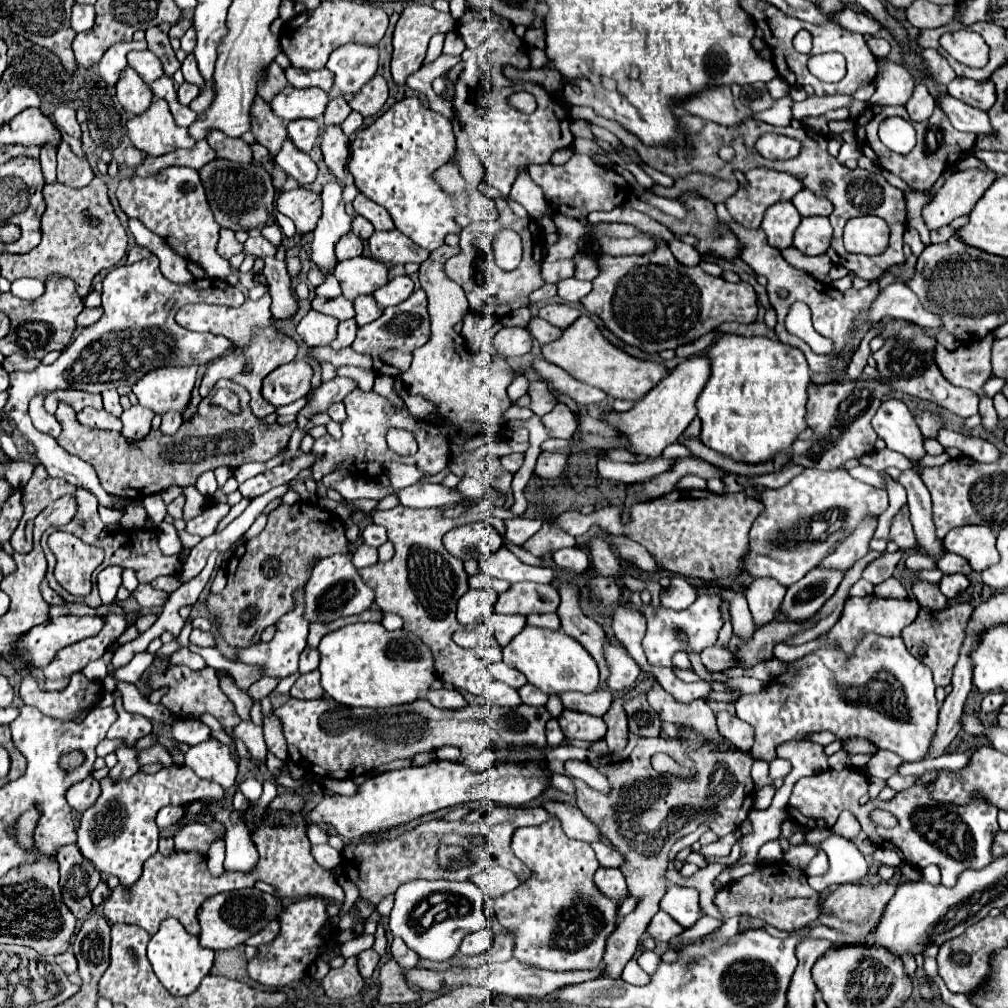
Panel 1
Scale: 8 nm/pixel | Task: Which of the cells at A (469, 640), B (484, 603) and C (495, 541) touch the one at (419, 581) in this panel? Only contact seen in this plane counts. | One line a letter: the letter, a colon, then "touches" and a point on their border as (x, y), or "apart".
A: touches (454, 640)
B: touches (456, 609)
C: touches (452, 529)

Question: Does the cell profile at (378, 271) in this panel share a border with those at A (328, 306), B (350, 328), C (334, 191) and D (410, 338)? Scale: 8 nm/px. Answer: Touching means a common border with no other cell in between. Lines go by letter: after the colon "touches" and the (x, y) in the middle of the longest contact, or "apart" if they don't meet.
A: touches (347, 297)
B: apart
C: touches (337, 279)
D: apart

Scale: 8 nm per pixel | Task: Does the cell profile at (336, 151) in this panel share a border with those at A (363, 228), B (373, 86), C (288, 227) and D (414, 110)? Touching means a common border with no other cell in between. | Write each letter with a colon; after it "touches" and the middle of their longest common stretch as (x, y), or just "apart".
A: apart
B: apart
C: apart
D: touches (347, 162)

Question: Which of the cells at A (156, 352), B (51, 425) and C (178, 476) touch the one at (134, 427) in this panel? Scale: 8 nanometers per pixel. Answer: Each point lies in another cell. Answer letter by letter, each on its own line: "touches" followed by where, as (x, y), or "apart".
A: apart
B: apart
C: touches (136, 442)

